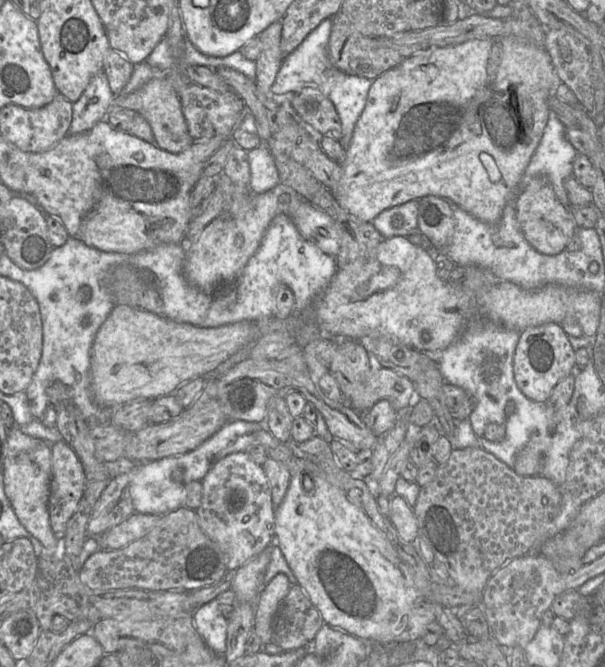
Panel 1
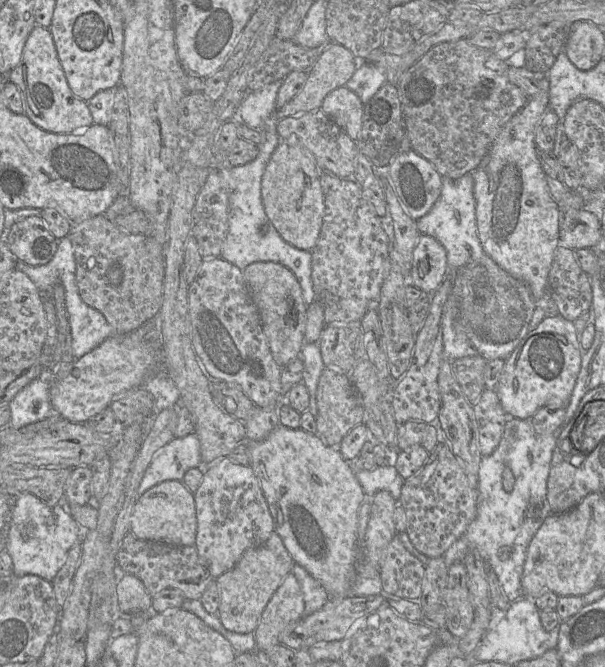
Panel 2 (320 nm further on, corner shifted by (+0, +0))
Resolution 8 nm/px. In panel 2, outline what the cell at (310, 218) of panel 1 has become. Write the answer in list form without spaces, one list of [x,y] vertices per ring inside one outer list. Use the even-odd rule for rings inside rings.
[[[280,141],[273,151],[261,180],[265,213],[281,238],[292,246],[311,251],[319,238],[324,216],[320,170],[300,145]]]

